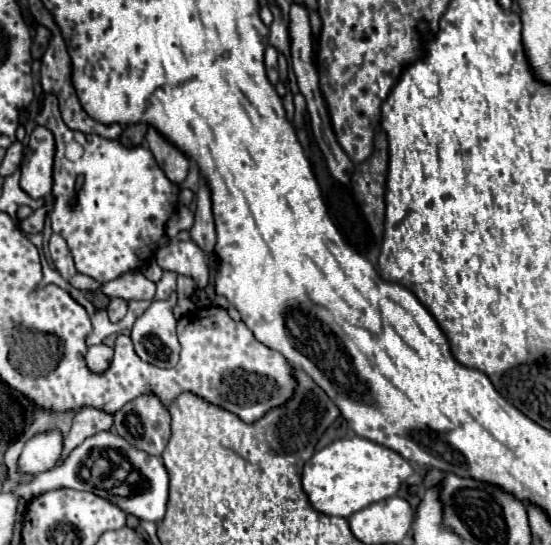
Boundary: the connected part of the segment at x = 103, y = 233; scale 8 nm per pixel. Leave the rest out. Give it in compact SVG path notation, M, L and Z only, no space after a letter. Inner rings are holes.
M47 94L45 102L43 102L43 110L37 114L35 124L49 128L55 136L55 164L53 164L53 190L51 190L53 210L49 212L49 220L51 220L53 232L65 238L65 242L73 254L77 272L91 276L97 282L107 282L107 280L115 280L127 272L141 270L147 264L147 256L155 256L155 252L157 252L159 240L165 234L167 220L177 206L179 188L167 180L167 176L157 166L153 154L147 148L143 148L143 146L123 148L119 142L99 138L97 134L81 134L81 132L69 130L61 120L61 114L57 108L57 98L53 94ZM71 140L83 146L83 156L75 162L65 156L65 146ZM81 174L83 174L83 184L77 190L77 178ZM71 198L75 200L73 206L69 204Z

